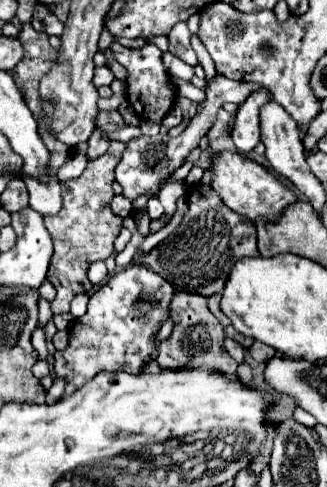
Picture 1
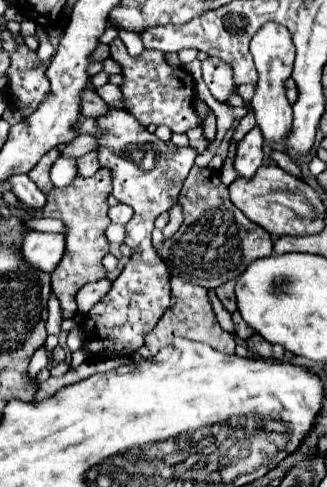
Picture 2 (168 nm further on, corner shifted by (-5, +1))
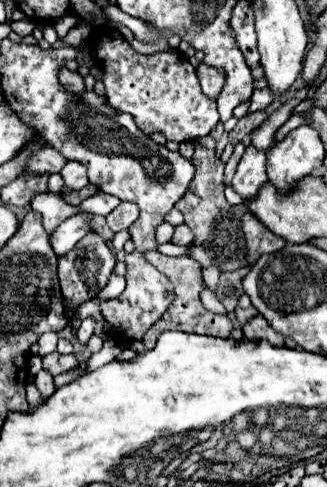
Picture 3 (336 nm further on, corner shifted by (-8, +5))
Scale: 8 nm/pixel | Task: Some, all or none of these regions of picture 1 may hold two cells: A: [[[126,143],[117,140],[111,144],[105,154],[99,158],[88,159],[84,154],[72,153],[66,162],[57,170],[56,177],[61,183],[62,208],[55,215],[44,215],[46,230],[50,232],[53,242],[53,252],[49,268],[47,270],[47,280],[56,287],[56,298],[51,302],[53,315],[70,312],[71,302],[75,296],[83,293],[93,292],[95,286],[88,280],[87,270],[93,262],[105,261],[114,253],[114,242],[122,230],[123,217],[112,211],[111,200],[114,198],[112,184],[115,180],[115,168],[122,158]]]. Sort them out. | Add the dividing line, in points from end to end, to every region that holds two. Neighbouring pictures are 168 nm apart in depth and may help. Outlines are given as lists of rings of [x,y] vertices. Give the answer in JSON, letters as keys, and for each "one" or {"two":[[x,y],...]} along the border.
{"A":{"two":[[89,159],[78,176],[68,178],[61,183]]}}

